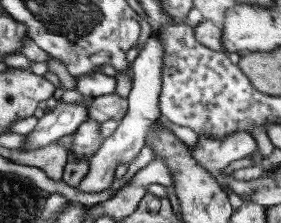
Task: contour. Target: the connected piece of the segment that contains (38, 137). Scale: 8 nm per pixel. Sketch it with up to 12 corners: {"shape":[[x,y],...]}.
{"shape":[[57,101],[25,135],[29,149],[73,133],[87,118],[83,104]]}

